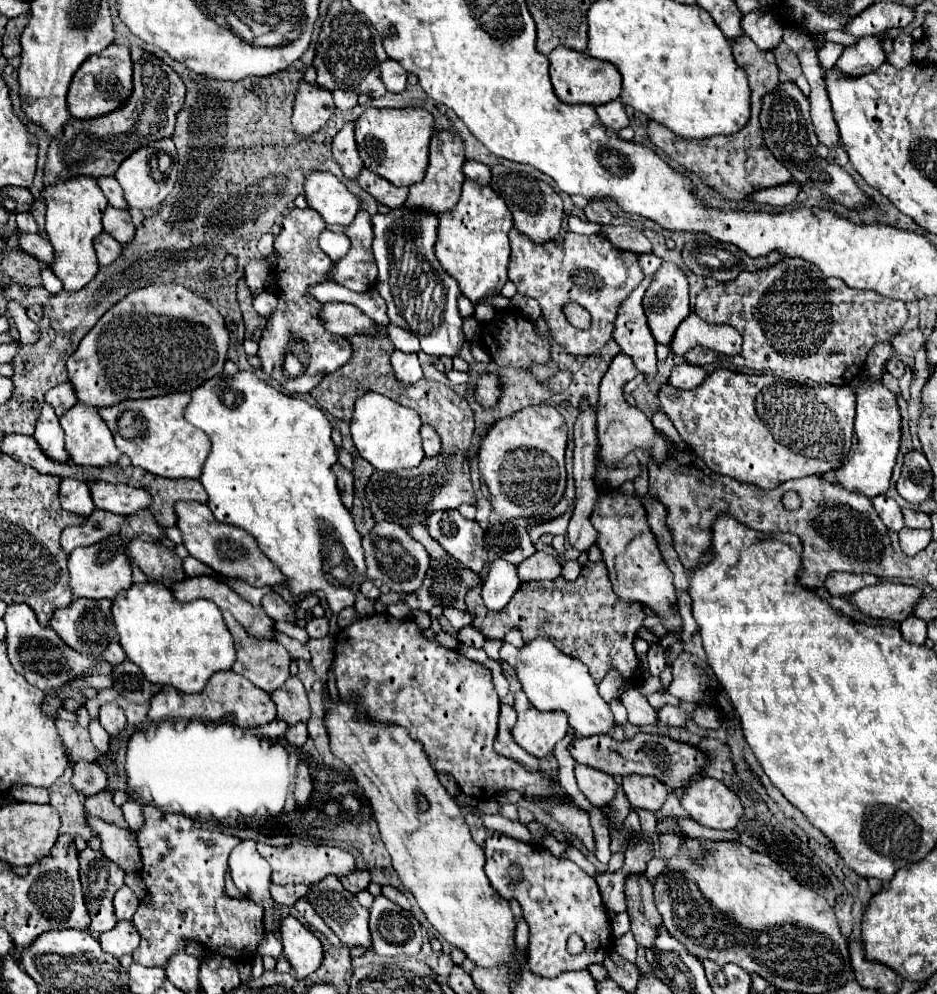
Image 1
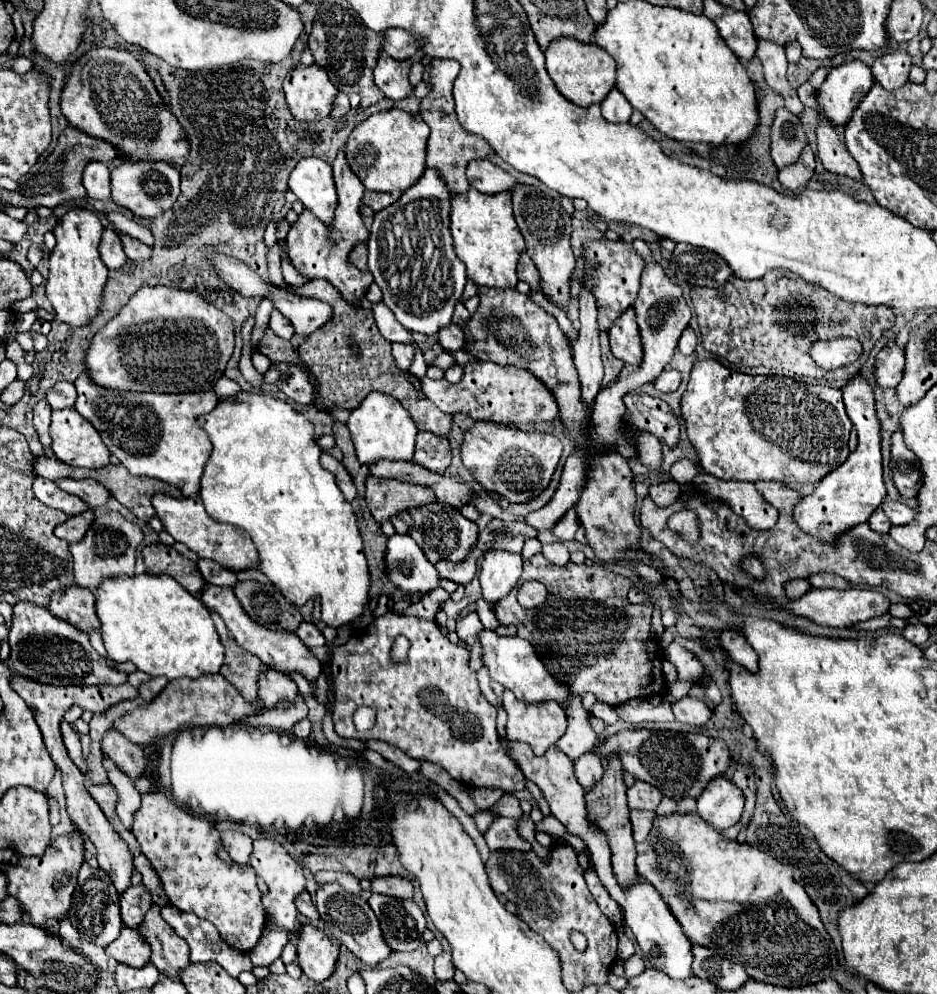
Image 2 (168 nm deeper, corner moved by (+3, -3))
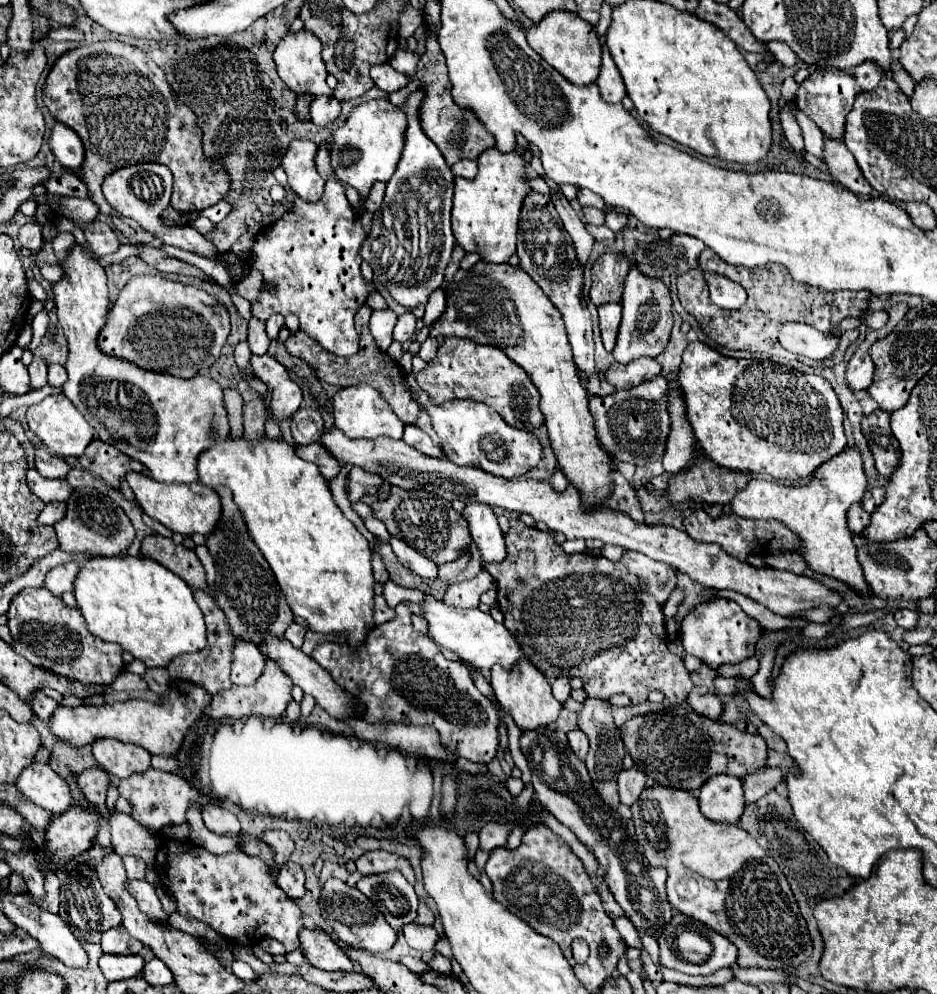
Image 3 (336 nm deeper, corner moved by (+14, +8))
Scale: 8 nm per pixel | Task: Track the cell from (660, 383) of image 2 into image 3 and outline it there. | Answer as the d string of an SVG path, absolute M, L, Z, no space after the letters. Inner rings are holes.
M638 358L628 364L614 362L606 372L604 378L614 386L614 390L628 390L634 388L646 380L656 378L662 372L660 364L652 358Z

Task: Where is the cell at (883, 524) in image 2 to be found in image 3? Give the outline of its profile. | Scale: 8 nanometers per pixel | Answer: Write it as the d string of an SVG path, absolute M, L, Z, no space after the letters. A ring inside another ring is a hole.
M858 502L850 506L846 518L848 518L848 528L852 534L860 534L870 522L870 514L866 514Z

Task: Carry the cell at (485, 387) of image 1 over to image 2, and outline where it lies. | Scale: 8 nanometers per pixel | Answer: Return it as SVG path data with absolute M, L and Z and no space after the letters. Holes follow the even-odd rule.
M475 361L465 367L465 375L459 383L449 383L445 379L421 381L423 393L441 409L451 415L463 413L475 421L493 421L501 425L513 423L541 423L553 421L559 415L559 407L551 391L545 389L545 383L539 383L535 375L527 369L513 365L498 365L491 361Z

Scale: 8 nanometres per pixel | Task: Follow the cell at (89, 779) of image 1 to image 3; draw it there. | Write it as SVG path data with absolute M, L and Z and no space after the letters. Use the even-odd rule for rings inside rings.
M42 690L40 692L36 692L36 696L34 696L34 714L40 718L40 720L50 720L50 716L54 714L54 710L56 710L56 702L52 700L52 698L48 698Z

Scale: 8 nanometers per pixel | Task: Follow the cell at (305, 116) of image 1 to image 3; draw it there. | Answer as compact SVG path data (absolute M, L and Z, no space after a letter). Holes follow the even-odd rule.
M300 30L300 32L288 32L280 44L276 46L274 50L274 62L276 62L276 68L278 68L278 74L282 78L282 82L294 92L294 94L300 94L300 92L310 92L314 96L320 96L320 94L334 94L332 88L328 88L326 84L326 68L324 68L324 62L320 58L320 50L322 50L322 42L316 34L308 32L308 30Z

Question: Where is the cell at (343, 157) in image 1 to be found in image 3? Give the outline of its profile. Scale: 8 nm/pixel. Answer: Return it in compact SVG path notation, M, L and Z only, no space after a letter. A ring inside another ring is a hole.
M330 178L326 182L324 194L318 202L302 204L300 198L296 198L296 212L290 212L284 218L280 218L274 226L260 230L254 238L252 252L246 258L246 264L262 274L262 282L272 284L270 292L262 288L260 296L252 302L252 316L266 322L270 314L282 314L282 316L296 314L300 320L300 330L306 332L312 340L316 340L322 348L326 348L336 356L344 356L344 358L354 356L358 352L354 314L358 312L360 306L366 304L366 298L370 294L378 292L376 282L364 280L360 272L362 258L358 252L364 240L366 240L366 232L358 222L358 216L352 210L350 202L344 196L344 186L336 178Z

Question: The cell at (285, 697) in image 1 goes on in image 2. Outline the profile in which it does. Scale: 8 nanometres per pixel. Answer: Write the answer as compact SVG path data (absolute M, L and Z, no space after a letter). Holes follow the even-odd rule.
M269 669L259 677L259 699L263 699L267 709L275 707L283 699L295 699L297 695L297 685L289 675L283 675L281 671Z

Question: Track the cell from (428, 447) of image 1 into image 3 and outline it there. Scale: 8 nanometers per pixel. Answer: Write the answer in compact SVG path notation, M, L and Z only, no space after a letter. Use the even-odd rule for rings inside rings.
M408 424L408 426L404 428L404 442L406 442L406 444L412 444L414 448L418 448L418 450L420 450L422 454L426 454L426 456L436 456L436 458L438 458L438 456L444 454L442 448L438 448L424 430L420 430L420 428L412 426L412 424Z

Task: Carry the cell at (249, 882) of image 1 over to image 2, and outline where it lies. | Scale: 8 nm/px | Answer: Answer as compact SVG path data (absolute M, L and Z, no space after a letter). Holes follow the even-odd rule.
M227 831L227 833L221 835L221 839L223 839L223 847L229 851L231 859L237 865L249 865L251 851L253 851L253 843L251 843L249 835Z

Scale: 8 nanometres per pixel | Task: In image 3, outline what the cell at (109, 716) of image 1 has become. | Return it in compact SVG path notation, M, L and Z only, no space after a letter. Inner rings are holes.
M102 738L92 744L92 752L96 762L114 778L128 778L150 768L148 752L134 744Z

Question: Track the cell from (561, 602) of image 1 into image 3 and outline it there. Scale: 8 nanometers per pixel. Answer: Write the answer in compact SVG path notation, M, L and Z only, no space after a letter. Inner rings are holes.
M512 518L510 524L512 528L508 534L504 534L506 558L500 564L486 564L484 570L502 572L502 586L506 586L506 582L510 586L508 592L500 590L500 608L504 614L504 626L514 636L522 636L522 640L516 642L524 656L550 680L558 676L582 678L588 696L608 700L612 694L626 694L634 704L638 704L648 700L652 690L662 690L668 704L684 704L694 684L690 680L690 672L684 668L684 658L672 654L666 646L666 626L662 612L670 592L676 588L676 568L670 564L660 564L640 552L628 550L618 562L610 562L604 556L594 558L586 552L566 554L552 540L550 532L542 532L536 526L526 526L520 518ZM518 574L522 578L518 578ZM514 582L516 600L512 600ZM642 582L646 582L646 592L640 590Z

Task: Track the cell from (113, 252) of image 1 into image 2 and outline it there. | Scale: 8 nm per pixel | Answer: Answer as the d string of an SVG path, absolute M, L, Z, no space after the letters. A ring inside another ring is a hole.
M111 229L103 231L103 239L101 239L98 251L107 269L117 269L117 267L125 265L125 261L127 261L125 253L123 253L123 247L121 247L121 241L115 235L115 231Z

